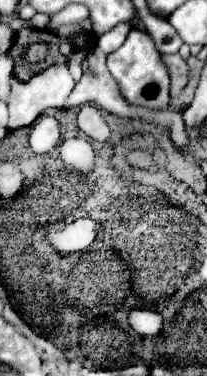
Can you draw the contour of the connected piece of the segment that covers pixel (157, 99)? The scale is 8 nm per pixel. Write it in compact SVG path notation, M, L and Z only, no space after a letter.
M132 28L124 44L108 56L106 68L112 74L112 78L116 80L120 94L130 104L144 106L144 108L160 108L160 106L166 106L170 102L168 70L160 60L160 52L156 52L154 40L150 38L150 34L146 34L146 31Z

